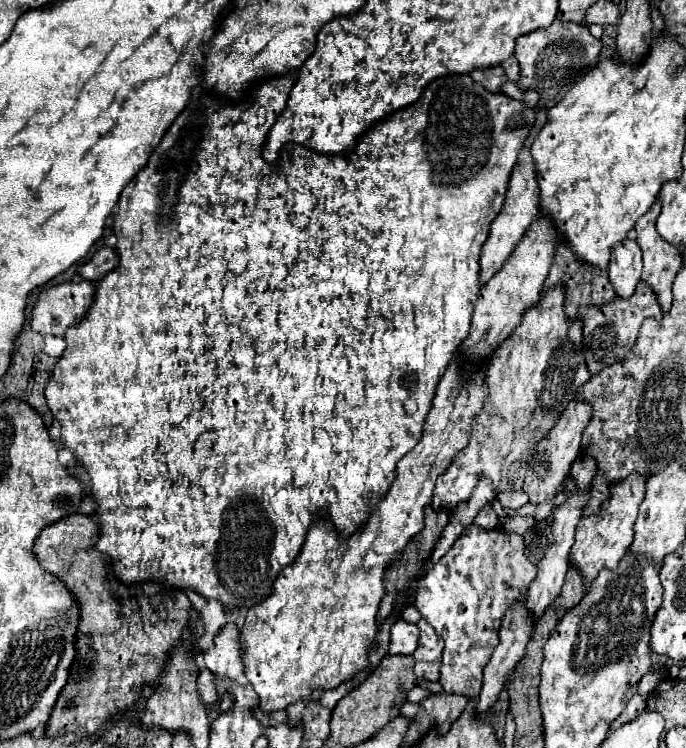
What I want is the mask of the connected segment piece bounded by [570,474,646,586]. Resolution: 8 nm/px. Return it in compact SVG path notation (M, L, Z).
M630 474L624 480L618 480L610 488L608 500L604 500L598 516L582 518L576 528L576 542L570 552L570 562L580 568L584 584L590 586L602 568L616 568L624 552L634 540L634 522L638 518L638 506L644 500L646 478L640 474Z

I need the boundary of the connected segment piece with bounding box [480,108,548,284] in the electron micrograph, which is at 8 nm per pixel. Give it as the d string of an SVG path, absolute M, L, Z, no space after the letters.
M546 108L536 112L536 120L532 124L532 130L530 130L528 138L524 140L524 148L518 152L518 162L516 162L516 168L510 174L504 206L502 206L500 214L496 216L496 220L492 222L490 236L488 236L486 244L482 246L482 256L480 256L480 282L482 284L486 284L502 268L502 264L508 260L508 256L512 254L516 244L522 240L526 228L538 218L538 212L540 212L540 188L538 188L538 180L536 180L536 164L532 160L530 146L532 146L534 138L538 136L540 128L544 126L546 118L548 118L548 110Z

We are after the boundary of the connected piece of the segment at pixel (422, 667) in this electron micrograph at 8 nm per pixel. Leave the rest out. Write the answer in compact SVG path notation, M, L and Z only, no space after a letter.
M416 662L414 674L420 678L436 682L440 678L440 662Z

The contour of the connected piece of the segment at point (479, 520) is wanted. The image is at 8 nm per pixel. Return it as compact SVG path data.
M490 504L484 506L484 508L478 512L478 516L474 518L474 524L480 526L482 530L492 530L492 528L498 526L498 516L496 516L496 512L492 510Z

